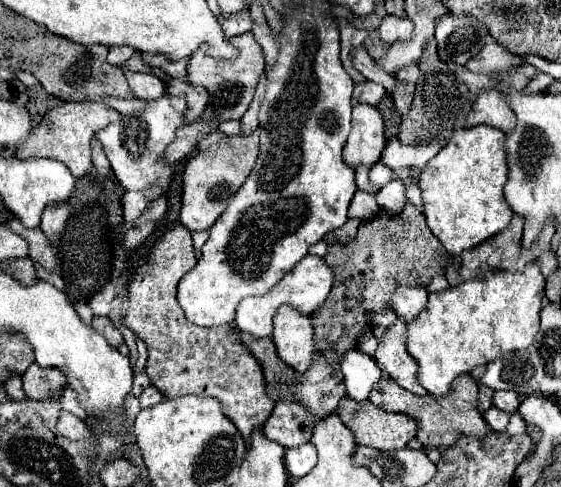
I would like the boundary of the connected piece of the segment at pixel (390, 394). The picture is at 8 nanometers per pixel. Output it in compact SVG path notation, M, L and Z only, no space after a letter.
M467 373L455 377L449 393L443 397L413 395L413 393L405 391L403 387L399 387L391 377L387 377L373 385L369 401L375 403L377 407L381 407L383 411L395 411L395 413L405 413L405 415L413 417L417 423L417 439L419 439L419 443L423 443L423 447L445 449L445 447L451 447L461 435L483 437L491 431L487 427L487 423L483 421L483 415L477 411L477 381Z

